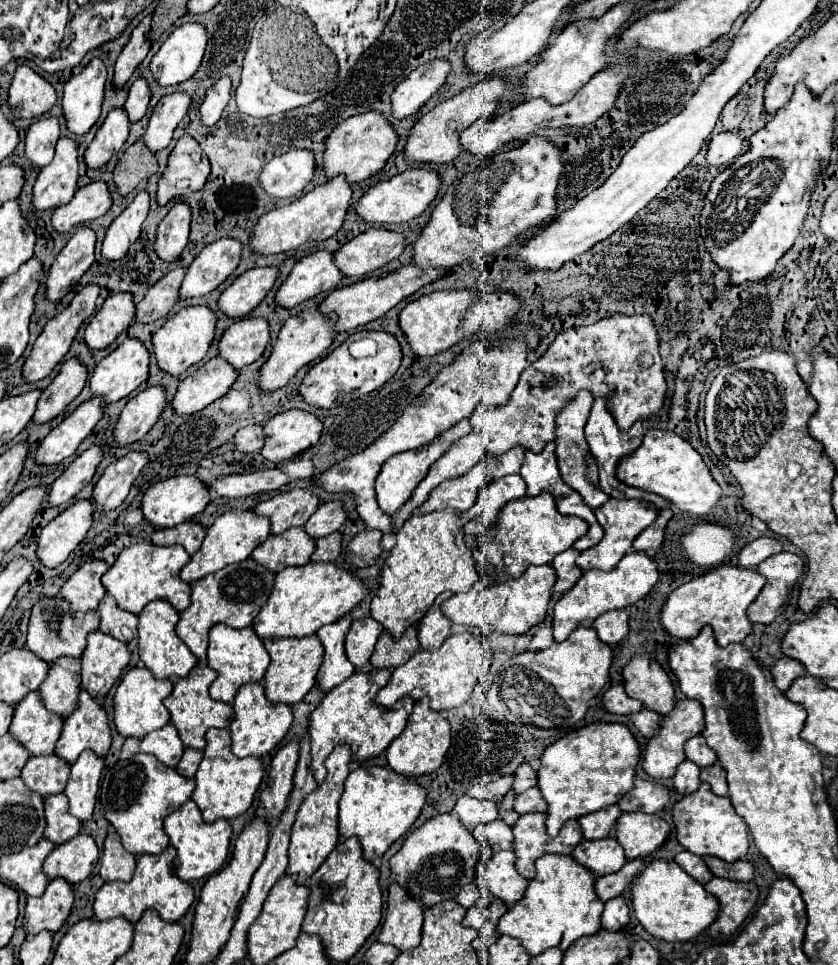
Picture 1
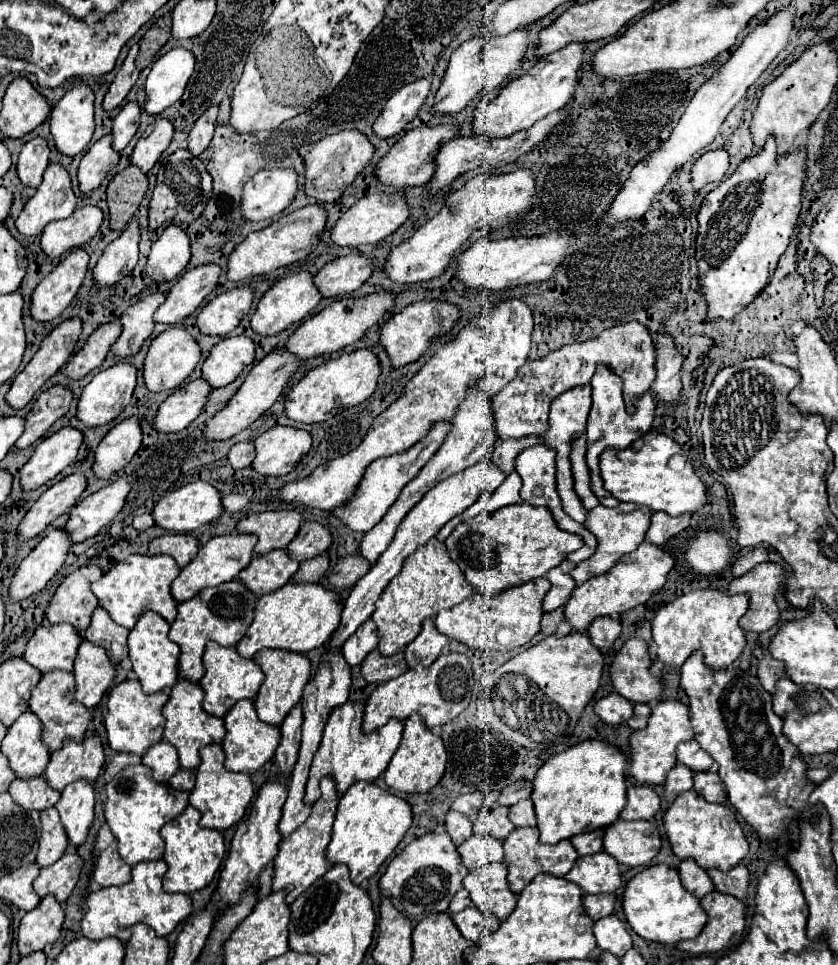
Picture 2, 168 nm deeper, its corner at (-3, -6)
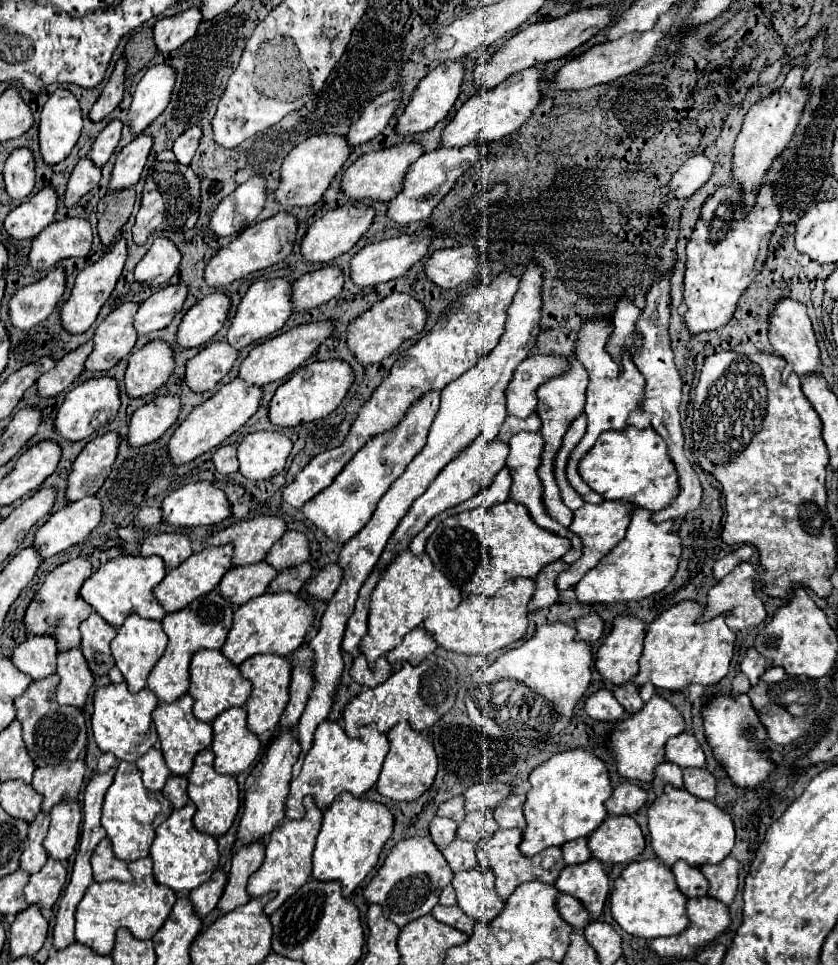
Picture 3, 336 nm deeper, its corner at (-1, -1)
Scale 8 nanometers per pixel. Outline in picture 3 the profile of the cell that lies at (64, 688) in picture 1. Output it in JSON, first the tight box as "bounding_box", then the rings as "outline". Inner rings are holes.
{"bounding_box":[16,674,86,766],"outline":[[[56,674],[36,680],[28,690],[16,698],[16,720],[22,724],[22,738],[34,764],[56,766],[66,760],[78,760],[86,750],[86,722],[82,710],[60,708],[56,702]]]}

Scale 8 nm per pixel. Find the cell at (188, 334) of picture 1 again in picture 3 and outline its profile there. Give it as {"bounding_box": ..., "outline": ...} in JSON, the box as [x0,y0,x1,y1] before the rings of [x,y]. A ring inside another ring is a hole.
{"bounding_box":[124,342,174,398],"outline":[[[150,342],[138,352],[130,354],[128,368],[124,374],[124,388],[130,398],[146,396],[158,390],[174,370],[174,352],[162,342]]]}

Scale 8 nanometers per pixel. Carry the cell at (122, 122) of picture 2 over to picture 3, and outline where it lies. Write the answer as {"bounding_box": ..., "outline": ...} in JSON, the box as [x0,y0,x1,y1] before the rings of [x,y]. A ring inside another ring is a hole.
{"bounding_box":[88,120,122,168],"outline":[[[112,120],[96,138],[94,146],[92,146],[92,152],[88,152],[88,158],[94,162],[94,166],[102,168],[108,158],[112,156],[114,148],[118,146],[118,140],[120,140],[120,134],[122,134],[122,122],[120,120]]]}

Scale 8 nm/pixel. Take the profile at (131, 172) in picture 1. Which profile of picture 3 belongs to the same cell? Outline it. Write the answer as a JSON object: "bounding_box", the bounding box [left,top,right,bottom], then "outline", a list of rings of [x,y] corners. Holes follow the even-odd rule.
{"bounding_box":[96,188,134,252],"outline":[[[134,188],[106,194],[106,198],[102,198],[102,202],[98,204],[98,210],[96,210],[98,236],[100,236],[100,244],[104,252],[110,248],[118,230],[130,218],[132,206],[134,206]]]}

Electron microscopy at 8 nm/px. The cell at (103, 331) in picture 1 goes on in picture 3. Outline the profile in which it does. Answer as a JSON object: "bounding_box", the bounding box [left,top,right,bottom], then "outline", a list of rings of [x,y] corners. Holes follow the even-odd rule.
{"bounding_box":[38,342,92,398],"outline":[[[86,342],[84,346],[68,352],[62,360],[58,360],[52,370],[48,370],[38,378],[38,396],[54,398],[62,390],[66,390],[84,370],[84,362],[90,352],[92,352],[92,342]]]}

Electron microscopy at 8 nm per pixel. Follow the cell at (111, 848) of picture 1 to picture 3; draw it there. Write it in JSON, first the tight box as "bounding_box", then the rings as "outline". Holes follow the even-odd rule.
{"bounding_box":[90,838,130,882],"outline":[[[108,838],[98,842],[98,846],[90,858],[90,864],[92,864],[92,872],[94,872],[94,882],[104,882],[104,880],[130,882],[128,866],[126,866],[126,862],[116,858]]]}

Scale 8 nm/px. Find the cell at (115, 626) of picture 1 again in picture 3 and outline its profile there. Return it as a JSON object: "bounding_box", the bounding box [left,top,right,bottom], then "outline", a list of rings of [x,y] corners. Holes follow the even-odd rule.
{"bounding_box":[80,612,116,678],"outline":[[[92,612],[90,618],[80,624],[80,632],[82,632],[80,650],[88,662],[88,668],[92,668],[94,678],[108,674],[108,670],[114,666],[110,642],[116,636],[116,630],[112,626],[106,626],[106,622],[96,612]]]}

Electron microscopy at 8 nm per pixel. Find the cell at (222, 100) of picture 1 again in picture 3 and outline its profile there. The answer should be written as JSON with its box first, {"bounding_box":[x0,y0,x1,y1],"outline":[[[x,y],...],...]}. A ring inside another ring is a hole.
{"bounding_box":[172,126,202,164],"outline":[[[192,126],[188,128],[172,146],[172,152],[176,156],[176,162],[180,164],[190,164],[190,160],[194,158],[194,152],[200,144],[200,136],[202,136],[202,130],[198,126]]]}

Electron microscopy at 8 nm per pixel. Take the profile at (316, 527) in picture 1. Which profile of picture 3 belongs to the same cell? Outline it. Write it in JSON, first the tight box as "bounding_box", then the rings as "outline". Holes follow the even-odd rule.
{"bounding_box":[264,532,310,570],"outline":[[[286,532],[266,554],[264,562],[274,566],[274,570],[284,570],[296,564],[306,562],[310,556],[310,548],[308,548],[308,540],[304,534],[300,532]]]}

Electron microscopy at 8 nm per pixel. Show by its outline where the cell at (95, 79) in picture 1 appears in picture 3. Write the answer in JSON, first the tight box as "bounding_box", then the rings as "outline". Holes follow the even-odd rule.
{"bounding_box":[38,90,80,166],"outline":[[[56,90],[42,108],[38,142],[42,160],[48,166],[62,162],[80,138],[80,104],[68,90]]]}

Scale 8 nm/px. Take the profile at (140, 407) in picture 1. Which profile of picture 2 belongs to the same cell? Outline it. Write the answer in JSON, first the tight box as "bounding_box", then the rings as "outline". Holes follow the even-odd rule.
{"bounding_box":[94,417,142,479],"outline":[[[128,417],[114,425],[96,449],[94,473],[100,479],[108,479],[114,471],[122,469],[142,445],[140,417]]]}

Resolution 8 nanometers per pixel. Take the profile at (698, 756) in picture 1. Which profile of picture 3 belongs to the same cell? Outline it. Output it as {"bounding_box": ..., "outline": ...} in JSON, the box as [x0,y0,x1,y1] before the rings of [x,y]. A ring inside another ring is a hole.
{"bounding_box":[664,732,706,768],"outline":[[[686,732],[670,738],[664,746],[664,752],[666,752],[666,760],[680,768],[688,768],[688,766],[702,768],[706,762],[702,746],[692,734],[686,734]]]}

